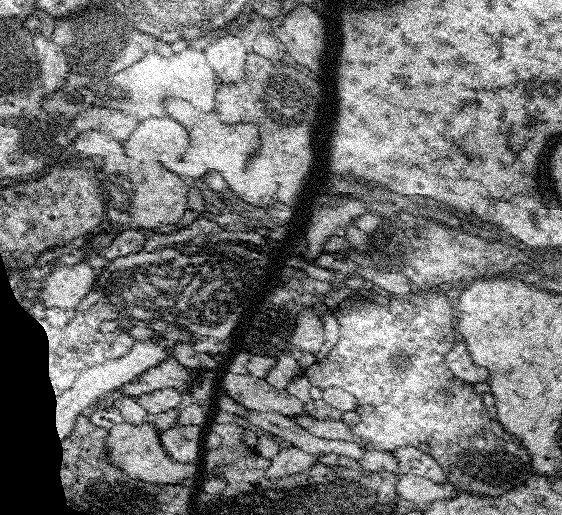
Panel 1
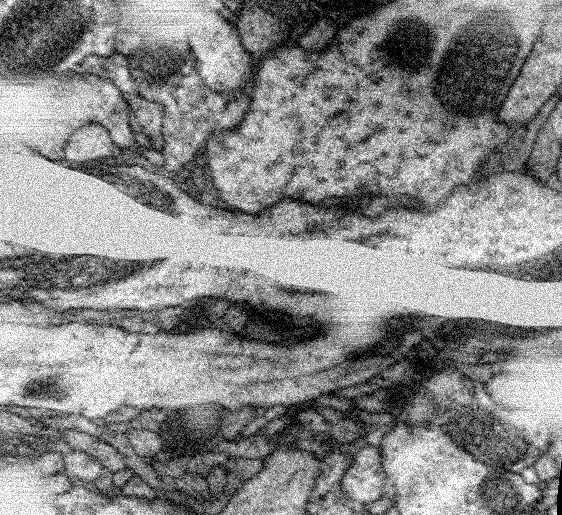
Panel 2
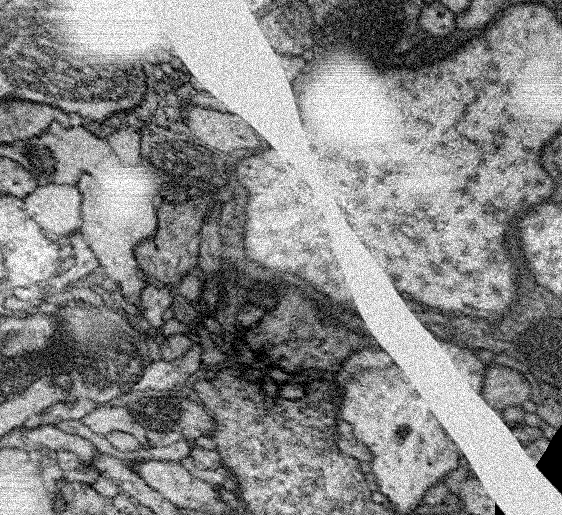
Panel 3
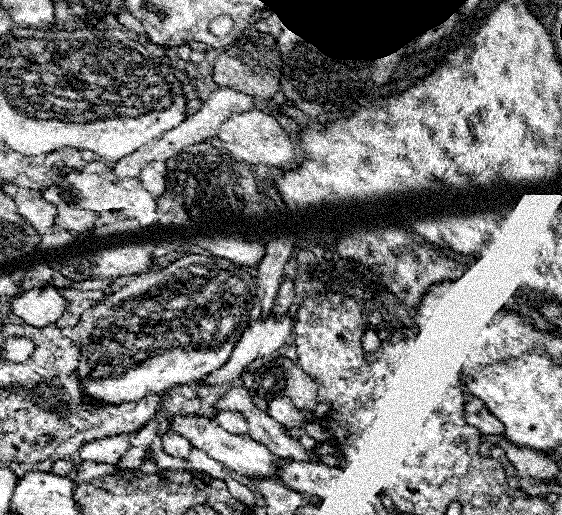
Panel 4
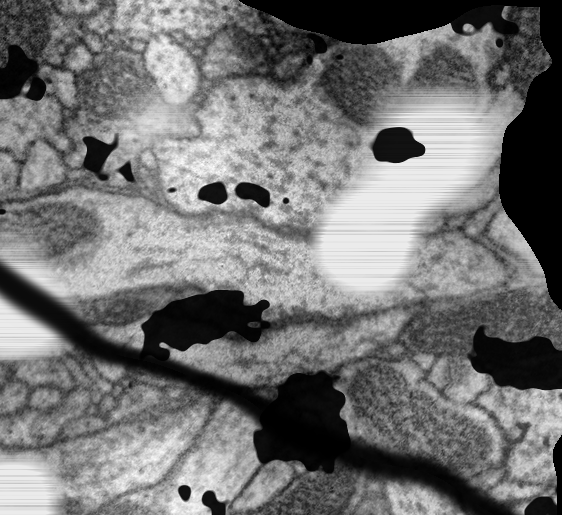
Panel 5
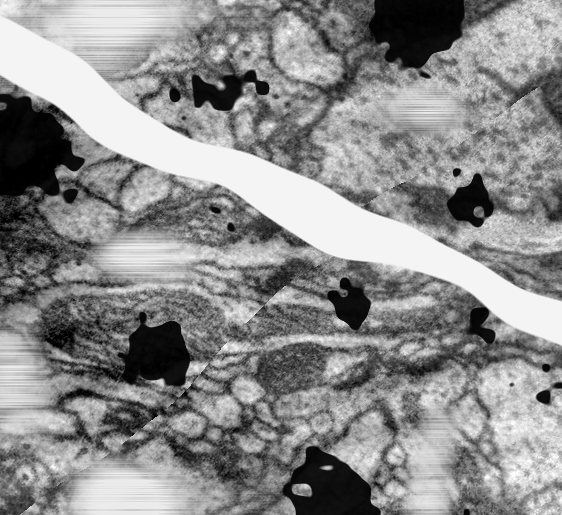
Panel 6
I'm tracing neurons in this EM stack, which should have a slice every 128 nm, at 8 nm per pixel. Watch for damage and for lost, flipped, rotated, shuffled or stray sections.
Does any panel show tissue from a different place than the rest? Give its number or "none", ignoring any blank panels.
none

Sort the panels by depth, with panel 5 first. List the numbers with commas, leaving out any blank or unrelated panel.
5, 2, 6, 1, 3, 4

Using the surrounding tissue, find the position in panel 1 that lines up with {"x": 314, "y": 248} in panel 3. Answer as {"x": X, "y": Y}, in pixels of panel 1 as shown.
{"x": 372, "y": 160}

